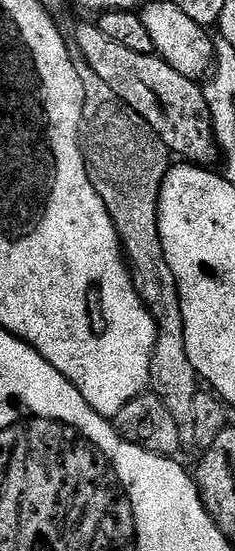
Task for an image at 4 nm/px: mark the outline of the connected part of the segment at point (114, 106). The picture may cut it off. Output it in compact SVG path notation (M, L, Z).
M80 69L81 84L83 85L83 124L81 127L81 145L83 159L87 165L87 175L109 216L115 225L119 237L119 245L123 248L123 256L131 279L135 282L135 291L143 301L147 311L155 321L159 330L157 344L151 361L150 393L163 401L165 408L169 408L169 416L177 420L179 435L183 446L190 448L196 445L194 436L194 398L201 392L201 379L196 374L193 364L189 364L189 352L185 352L185 328L181 316L179 303L179 289L173 280L173 272L165 260L165 252L161 248L161 232L159 231L159 197L163 181L169 169L169 151L161 139L148 126L136 116L133 111L120 100L115 92L91 70Z

